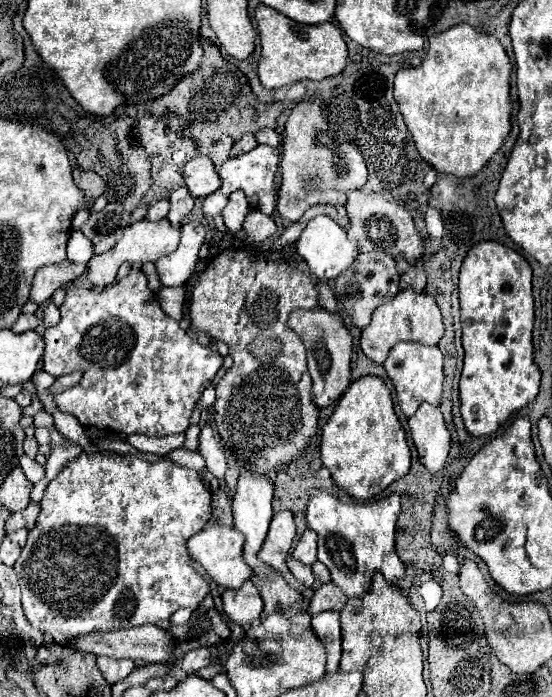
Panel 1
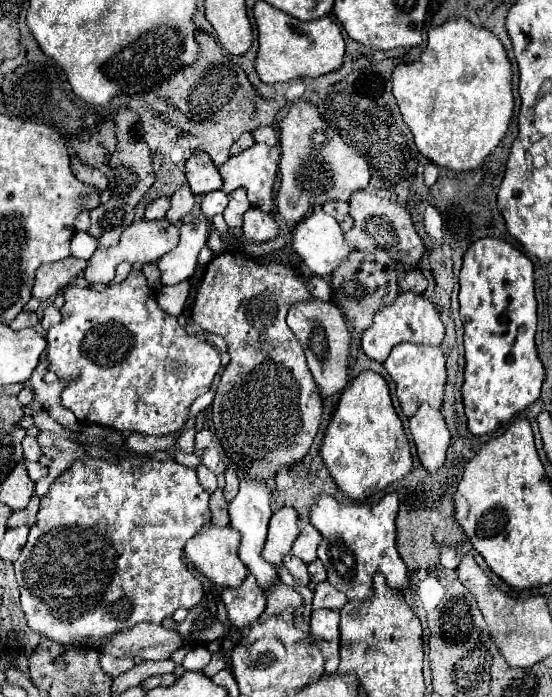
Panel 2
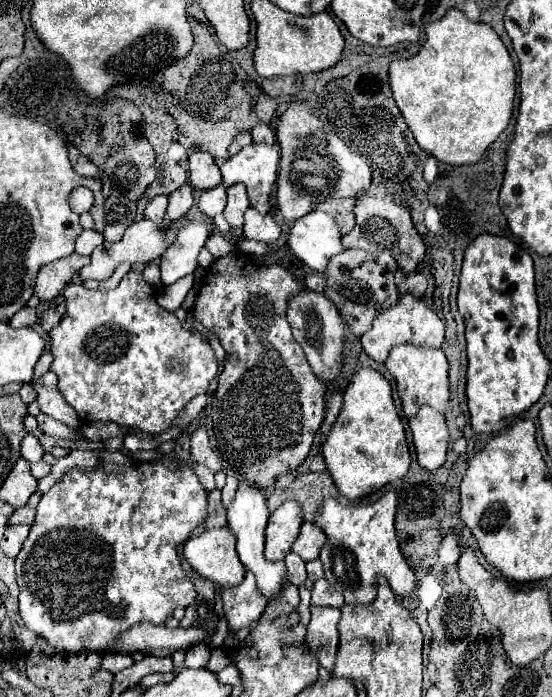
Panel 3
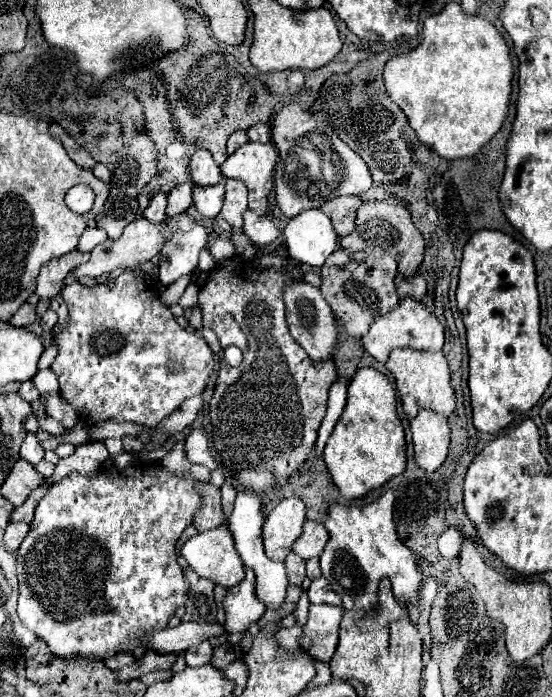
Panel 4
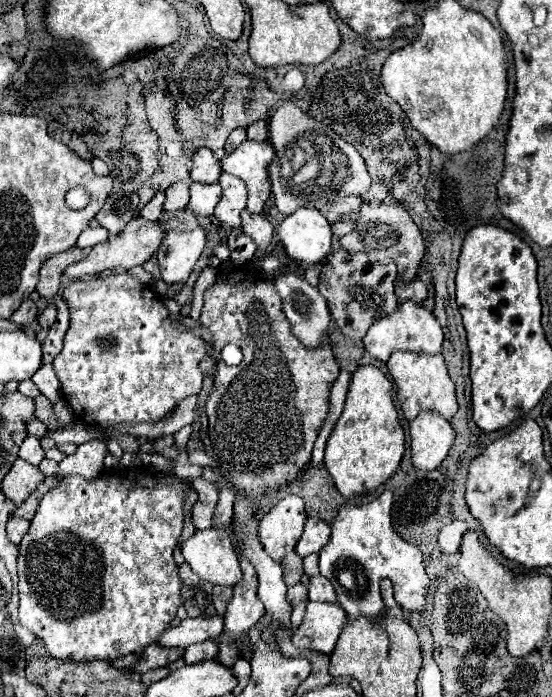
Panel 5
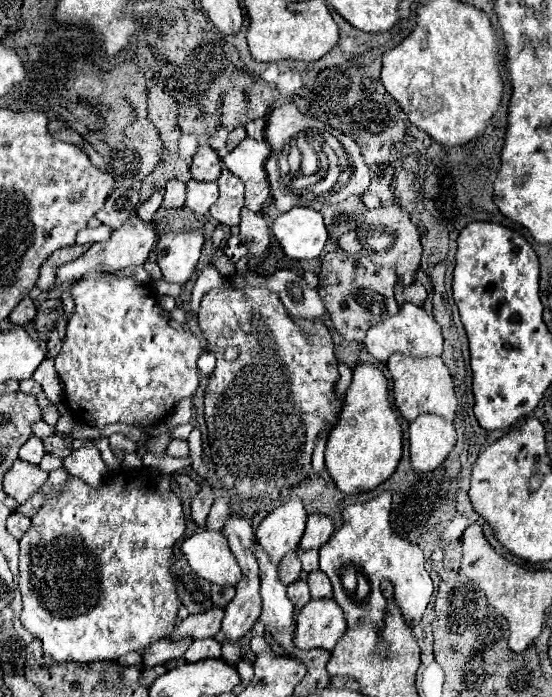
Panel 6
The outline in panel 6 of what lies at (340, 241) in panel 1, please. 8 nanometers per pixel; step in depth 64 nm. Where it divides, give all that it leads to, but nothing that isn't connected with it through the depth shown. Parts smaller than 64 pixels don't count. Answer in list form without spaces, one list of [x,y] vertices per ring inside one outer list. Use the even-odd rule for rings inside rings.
[[[304,206],[280,214],[272,224],[272,232],[284,254],[294,260],[314,260],[328,240],[320,212]]]

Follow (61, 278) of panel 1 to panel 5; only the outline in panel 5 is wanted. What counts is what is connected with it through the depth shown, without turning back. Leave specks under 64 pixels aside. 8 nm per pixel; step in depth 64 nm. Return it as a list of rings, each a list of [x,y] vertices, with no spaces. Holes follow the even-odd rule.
[[[74,246],[74,248],[66,250],[66,252],[60,252],[60,254],[52,256],[50,260],[46,260],[42,270],[40,270],[40,282],[36,286],[40,296],[44,296],[44,298],[54,296],[58,292],[58,284],[60,284],[60,276],[64,272],[64,268],[68,264],[74,264],[76,260],[82,260],[84,256],[88,256],[88,252],[90,252],[90,248]]]

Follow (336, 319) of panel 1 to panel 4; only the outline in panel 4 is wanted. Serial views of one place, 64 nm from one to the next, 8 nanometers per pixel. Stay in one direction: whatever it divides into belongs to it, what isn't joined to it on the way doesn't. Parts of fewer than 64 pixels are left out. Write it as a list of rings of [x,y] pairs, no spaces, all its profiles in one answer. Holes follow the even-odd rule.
[[[306,272],[304,282],[290,280],[290,284],[284,286],[284,304],[286,304],[286,320],[290,326],[290,334],[308,352],[308,356],[316,362],[330,360],[334,346],[336,346],[336,318],[334,318],[328,302],[322,298],[318,286],[320,286],[320,274],[316,274],[316,272]]]

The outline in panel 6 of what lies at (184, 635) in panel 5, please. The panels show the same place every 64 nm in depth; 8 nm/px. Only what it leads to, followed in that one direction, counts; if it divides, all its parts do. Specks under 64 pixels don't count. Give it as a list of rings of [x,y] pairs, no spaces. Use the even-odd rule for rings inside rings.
[[[212,606],[206,612],[200,614],[190,614],[186,620],[182,620],[182,624],[178,624],[174,628],[174,632],[170,636],[192,636],[194,640],[200,638],[208,638],[214,636],[220,630],[220,622],[224,616],[224,608],[220,606]]]

